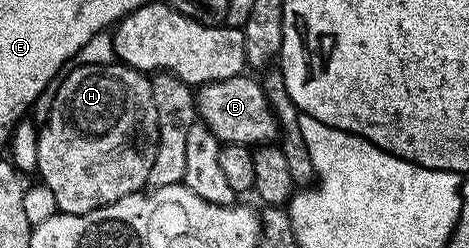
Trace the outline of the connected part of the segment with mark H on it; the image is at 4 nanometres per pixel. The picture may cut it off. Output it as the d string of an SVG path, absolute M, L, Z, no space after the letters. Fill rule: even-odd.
M121 63L79 65L62 77L51 113L38 134L36 170L41 184L56 195L59 210L87 213L139 192L149 182L158 146L150 82L145 72ZM54 149L62 149L64 157L52 157ZM64 159L70 163L52 163Z

